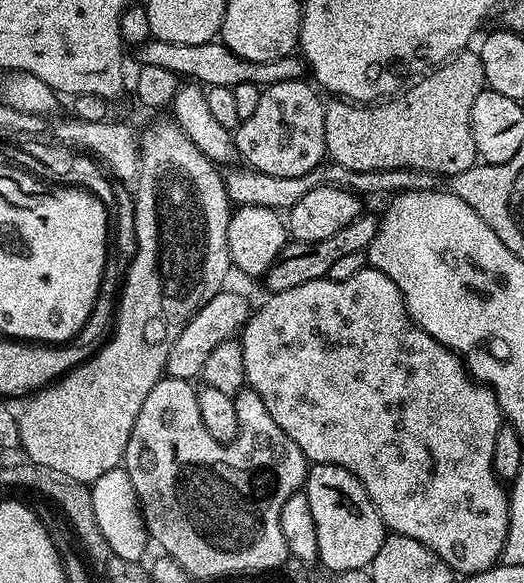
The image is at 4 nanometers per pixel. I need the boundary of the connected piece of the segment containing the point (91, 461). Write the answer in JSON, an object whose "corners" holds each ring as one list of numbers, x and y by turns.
{"corners":[[166,119,141,130,138,167,138,190,135,188,132,193,138,246,120,289,116,320,108,337,110,342,95,357,94,354,87,356,83,365,33,394,25,402,26,410,18,417,20,449,27,453,25,456,30,461,85,483,100,479,104,471,112,471,125,462,136,415,140,415,148,391,152,391,166,373,172,343,180,339,180,331,184,331,204,303,223,292,225,285,222,284,232,273,226,234,232,202,226,194,226,182,219,166,209,161,173,120]]}

